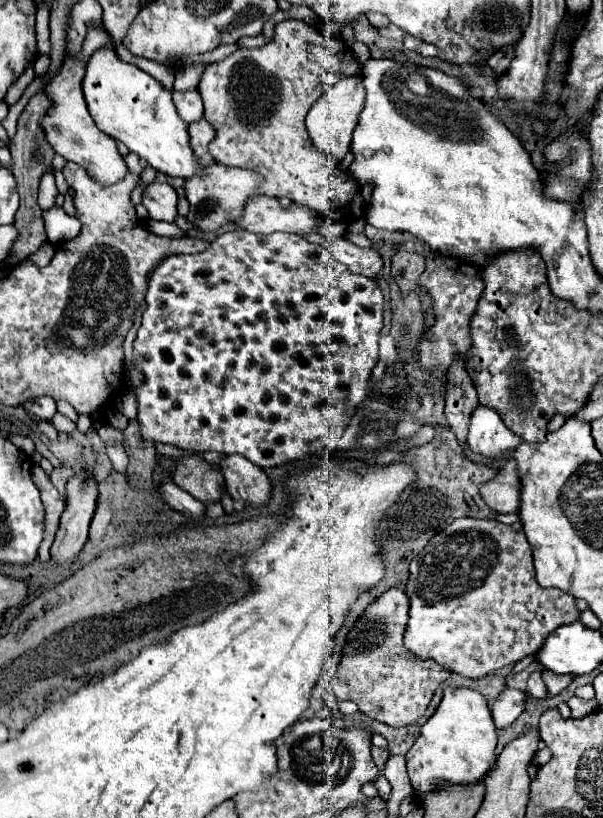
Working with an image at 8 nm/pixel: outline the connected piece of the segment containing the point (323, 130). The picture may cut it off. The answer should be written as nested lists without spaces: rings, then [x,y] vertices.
[[[343,78],[333,88],[329,88],[309,110],[307,114],[307,130],[311,140],[321,148],[323,152],[331,154],[335,160],[343,160],[343,156],[349,152],[349,144],[353,138],[353,130],[359,122],[359,114],[365,104],[365,88],[361,78]]]

